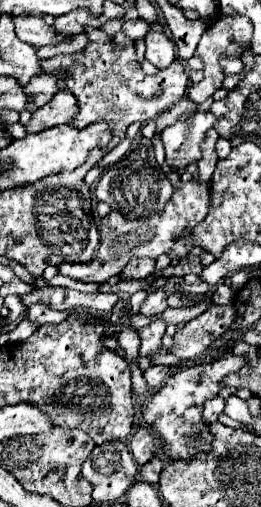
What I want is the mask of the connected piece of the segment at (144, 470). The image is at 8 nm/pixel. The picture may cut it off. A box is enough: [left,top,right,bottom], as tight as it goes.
[141,458,165,484]

